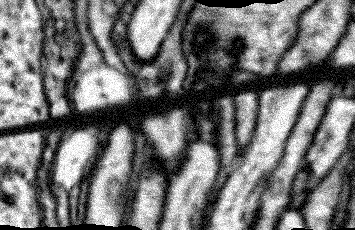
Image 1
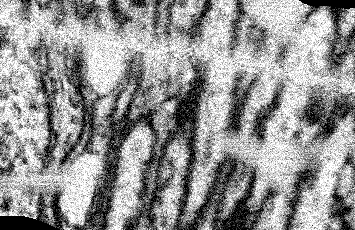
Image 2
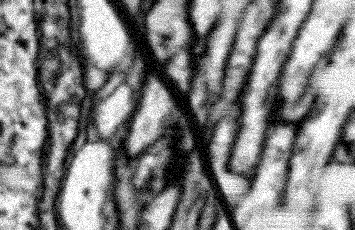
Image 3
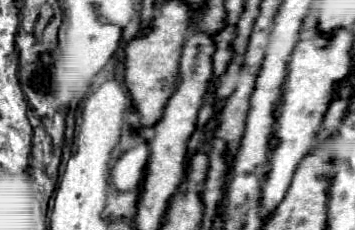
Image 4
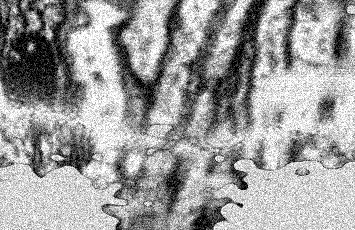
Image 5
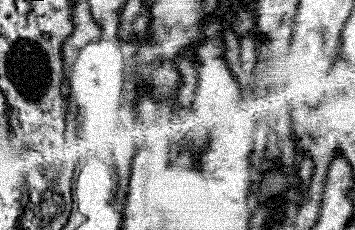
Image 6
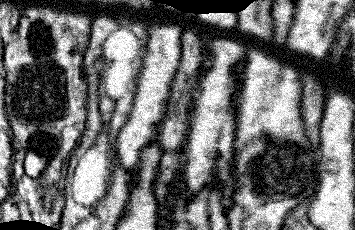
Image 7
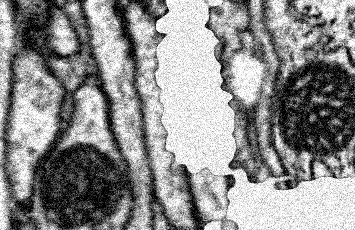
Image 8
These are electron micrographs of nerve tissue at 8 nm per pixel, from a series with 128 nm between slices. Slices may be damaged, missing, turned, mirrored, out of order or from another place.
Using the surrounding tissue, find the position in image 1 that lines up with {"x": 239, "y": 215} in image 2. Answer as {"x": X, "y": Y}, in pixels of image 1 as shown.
{"x": 228, "y": 199}

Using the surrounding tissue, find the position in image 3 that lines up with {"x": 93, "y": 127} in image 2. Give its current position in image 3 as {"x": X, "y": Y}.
{"x": 97, "y": 117}

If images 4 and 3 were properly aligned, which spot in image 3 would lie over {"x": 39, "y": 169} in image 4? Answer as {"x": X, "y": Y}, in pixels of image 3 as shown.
{"x": 49, "y": 162}

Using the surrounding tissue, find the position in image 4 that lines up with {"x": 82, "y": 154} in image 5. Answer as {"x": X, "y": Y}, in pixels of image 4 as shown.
{"x": 74, "y": 155}

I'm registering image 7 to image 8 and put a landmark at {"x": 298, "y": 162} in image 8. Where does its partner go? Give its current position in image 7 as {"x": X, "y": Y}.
{"x": 61, "y": 148}

